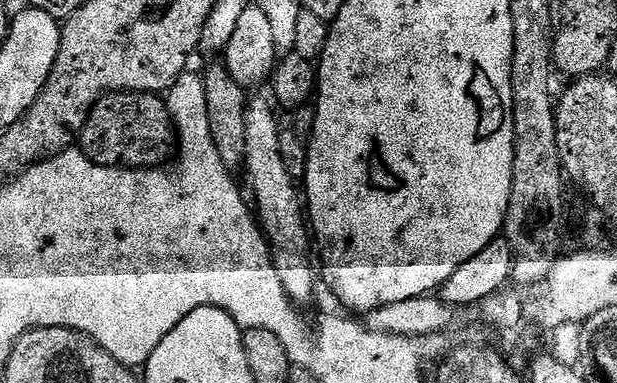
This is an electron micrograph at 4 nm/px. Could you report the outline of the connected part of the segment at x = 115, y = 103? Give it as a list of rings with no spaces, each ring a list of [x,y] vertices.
[[[149,90],[107,92],[90,107],[89,116],[77,137],[79,150],[89,161],[108,168],[164,165],[175,148],[175,129],[172,111],[158,96]]]

